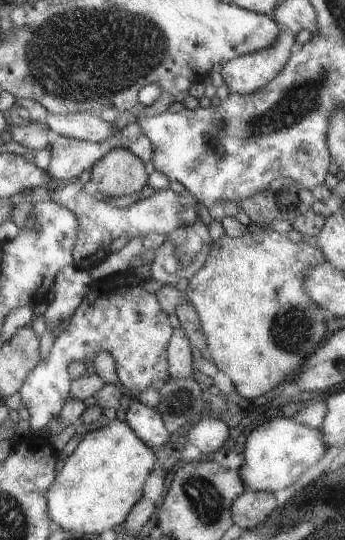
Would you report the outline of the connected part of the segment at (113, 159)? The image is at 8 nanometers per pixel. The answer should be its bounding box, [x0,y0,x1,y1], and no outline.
[85,147,146,197]

